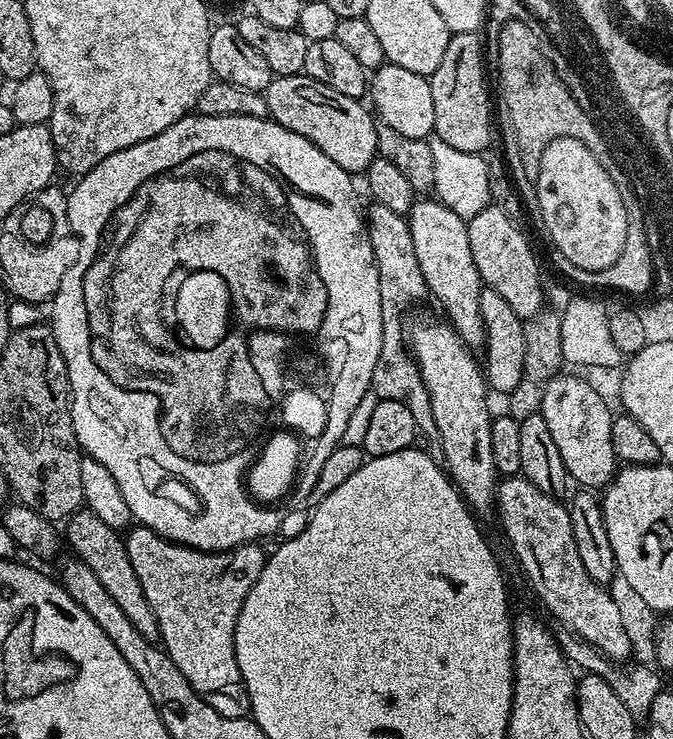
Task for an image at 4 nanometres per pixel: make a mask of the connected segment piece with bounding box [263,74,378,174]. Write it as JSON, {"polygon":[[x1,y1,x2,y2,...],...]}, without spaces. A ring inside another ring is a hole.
{"polygon":[[303,74,273,76,263,93,271,119,318,146,318,150,322,150,330,162,342,166,342,170,349,174,364,174,377,159,377,121,367,107,363,108,365,105,361,101,346,98,346,94,338,94,338,90,330,90,330,86,322,86,322,82,314,82,314,78]]}

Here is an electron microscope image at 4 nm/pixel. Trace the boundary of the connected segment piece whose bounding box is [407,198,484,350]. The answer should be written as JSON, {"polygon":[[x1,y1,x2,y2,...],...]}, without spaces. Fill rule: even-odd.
{"polygon":[[435,198,417,199,407,217,410,238,414,238,414,254,418,254,418,266,422,266,422,278,426,278,429,297,440,303,443,319,460,335,465,346,473,350,483,349,482,310,478,307,482,281,478,266,474,266,465,217,454,214,454,210]]}

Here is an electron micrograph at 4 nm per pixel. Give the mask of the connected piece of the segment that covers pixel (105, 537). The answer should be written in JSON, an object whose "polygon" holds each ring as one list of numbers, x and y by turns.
{"polygon":[[87,510,73,512,68,517,62,528,62,536,67,547,68,544,72,547,71,555,86,566,90,566,98,582,102,582,106,594,110,594,110,598,114,598,114,602,122,606,126,618,130,618,130,626,134,626,134,630,138,630,138,634,142,634,142,638,146,638,149,642,159,641,158,618,154,618,154,610,150,602,146,602,146,590,142,590,142,582,138,582,138,574,134,574,134,566,130,566,130,554,126,554,124,536,115,532,110,526,106,526,106,522,98,518,98,514]]}

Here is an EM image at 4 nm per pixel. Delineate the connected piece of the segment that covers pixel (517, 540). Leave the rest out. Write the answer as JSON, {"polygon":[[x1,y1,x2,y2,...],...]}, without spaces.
{"polygon":[[523,475,509,476,501,479,496,485,495,515,500,515,500,524,504,527,504,536,512,543,512,552,520,563,526,579,532,583,538,599,544,608,564,627,565,633,585,640,591,648,596,648,608,660,624,662,632,656,631,642,622,626,621,611,605,585,599,584,586,574,574,542,574,531,571,526,571,514,555,496,542,494,538,486,524,479]]}

